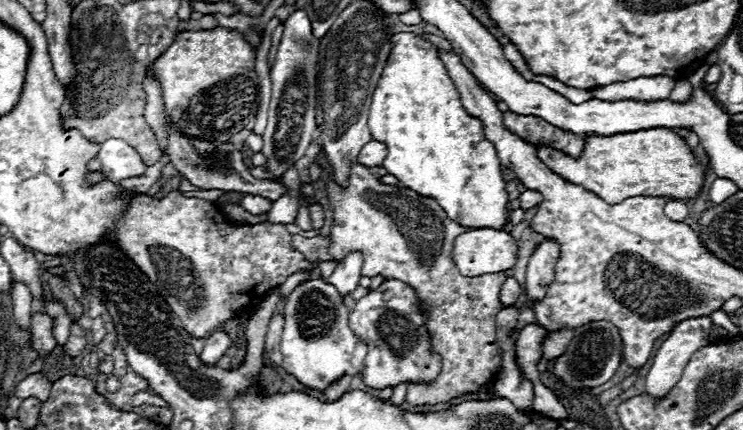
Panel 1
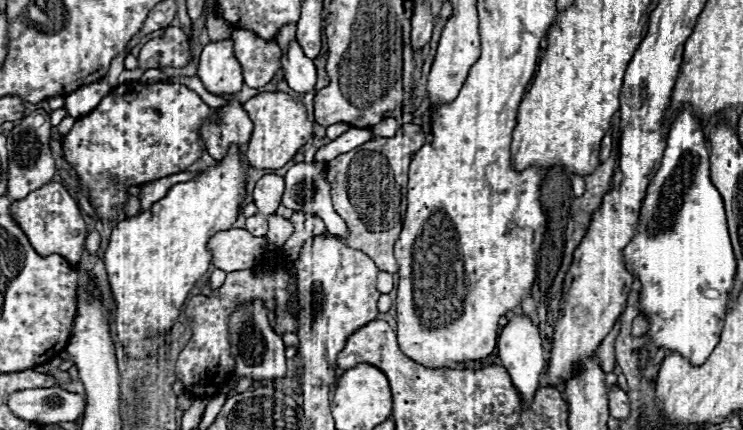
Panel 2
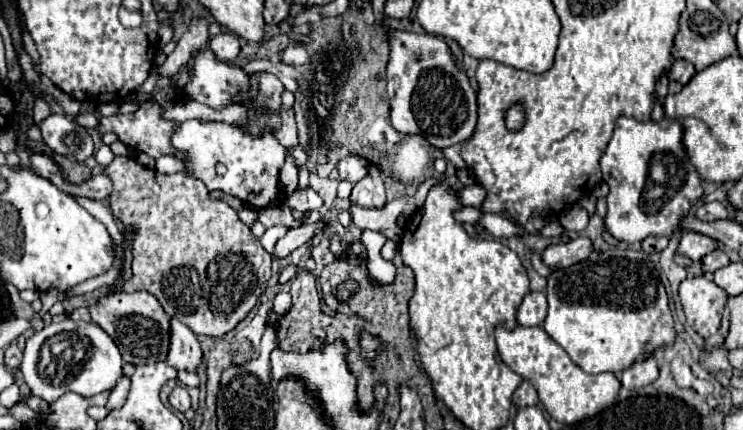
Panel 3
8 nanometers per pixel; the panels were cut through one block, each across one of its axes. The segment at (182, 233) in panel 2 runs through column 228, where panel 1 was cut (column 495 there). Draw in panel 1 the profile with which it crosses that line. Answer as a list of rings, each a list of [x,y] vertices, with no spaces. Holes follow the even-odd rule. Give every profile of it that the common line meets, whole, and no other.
[[[400,32],[392,36],[390,56],[372,94],[368,126],[372,138],[384,142],[388,148],[388,154],[382,162],[388,174],[404,182],[406,188],[416,190],[418,194],[424,194],[428,198],[436,198],[440,206],[444,206],[448,218],[472,228],[498,230],[506,224],[508,194],[502,178],[500,160],[496,156],[496,148],[490,140],[486,140],[482,122],[466,114],[460,102],[460,94],[452,78],[448,76],[444,62],[438,58],[438,50],[432,42],[412,32]]]

